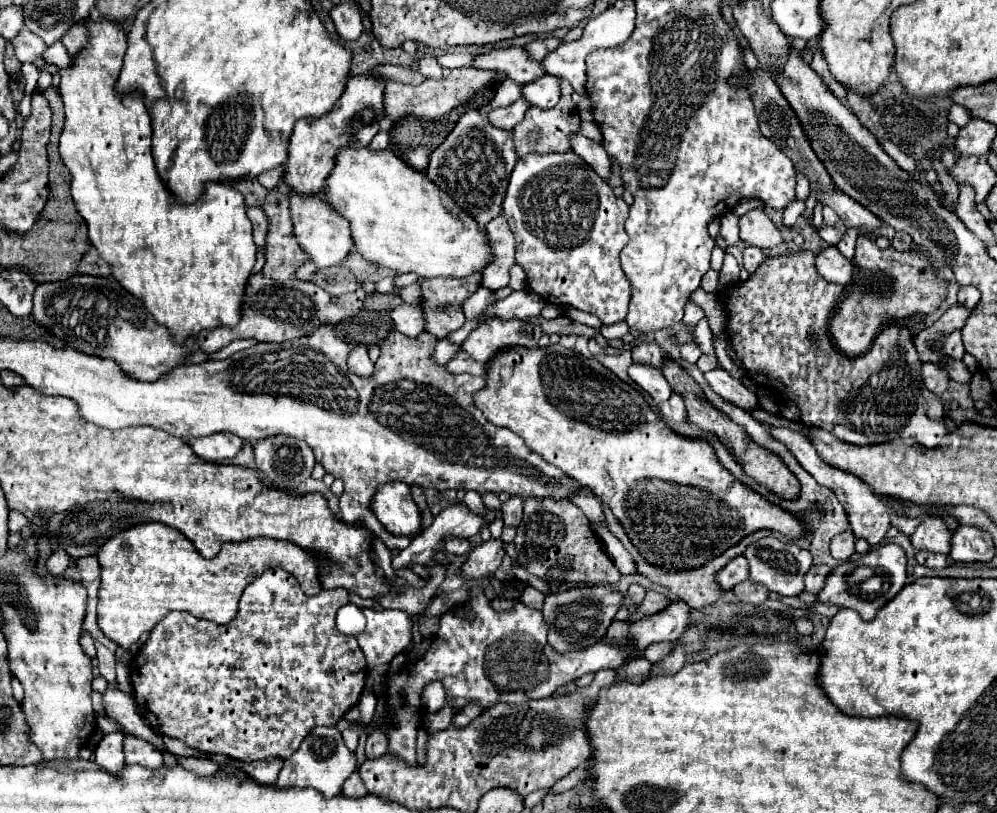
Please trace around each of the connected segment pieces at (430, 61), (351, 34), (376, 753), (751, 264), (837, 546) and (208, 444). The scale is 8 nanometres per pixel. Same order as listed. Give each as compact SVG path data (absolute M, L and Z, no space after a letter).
M426 54L418 60L418 70L428 78L442 78L442 66L438 64L436 56L432 54Z
M338 4L332 8L332 20L334 20L334 26L338 30L338 34L352 42L356 40L364 26L362 26L362 20L360 20L360 12L356 12L356 4Z
M374 730L368 734L368 740L366 740L366 758L370 760L376 760L380 756L386 754L386 734L382 730Z
M746 246L746 250L744 250L744 268L746 268L746 272L748 274L754 274L758 270L758 266L762 264L764 258L766 256L764 256L764 252L760 248Z
M850 530L838 534L832 542L830 542L830 554L838 560L848 560L854 554L854 534Z
M224 432L220 436L188 440L188 444L200 458L208 462L224 462L228 458L234 458L240 452L240 448L244 446L244 440L240 440L238 436L228 436Z

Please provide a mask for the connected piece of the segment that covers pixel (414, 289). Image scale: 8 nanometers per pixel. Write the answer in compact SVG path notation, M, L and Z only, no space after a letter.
M412 284L412 286L406 286L400 290L400 298L408 304L418 304L420 302L420 284Z

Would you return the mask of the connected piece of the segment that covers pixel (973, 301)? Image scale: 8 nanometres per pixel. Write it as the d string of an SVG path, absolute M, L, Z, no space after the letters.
M962 286L958 292L958 302L972 310L980 302L980 290L976 286Z

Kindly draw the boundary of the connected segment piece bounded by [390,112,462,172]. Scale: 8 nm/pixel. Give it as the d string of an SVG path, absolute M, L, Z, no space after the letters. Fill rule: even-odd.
M448 112L448 116L442 116L440 120L420 120L416 116L404 116L390 130L390 148L414 170L424 172L430 154L436 150L436 146L444 142L444 138L450 134L460 116L460 112Z

